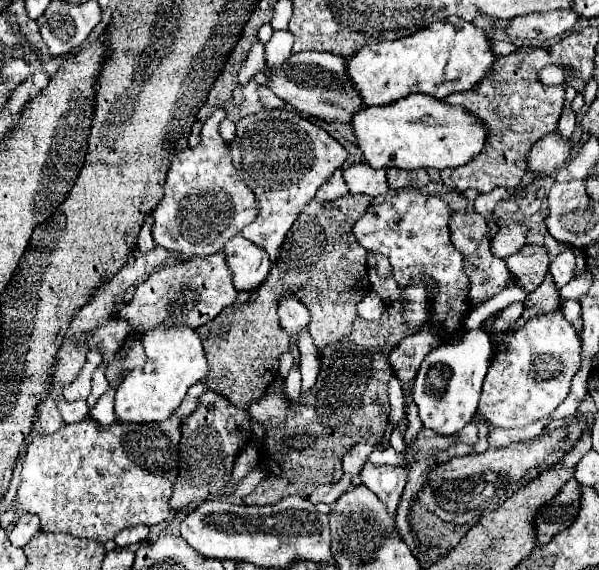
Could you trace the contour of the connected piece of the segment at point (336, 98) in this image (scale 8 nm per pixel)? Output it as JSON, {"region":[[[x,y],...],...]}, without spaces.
{"region":[[[301,51],[291,55],[291,59],[279,69],[265,69],[267,87],[291,105],[295,111],[321,119],[321,121],[339,121],[349,123],[353,111],[361,109],[361,101],[357,101],[357,91],[349,85],[349,75],[345,73],[345,59],[331,53],[317,51]]]}

